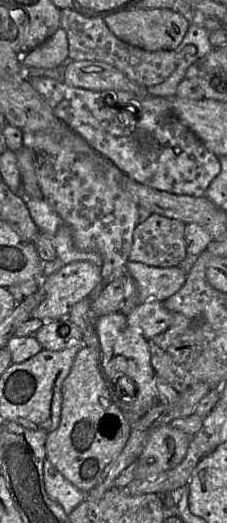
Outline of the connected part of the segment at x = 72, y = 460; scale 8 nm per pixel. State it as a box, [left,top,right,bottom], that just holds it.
[46,346,131,494]

